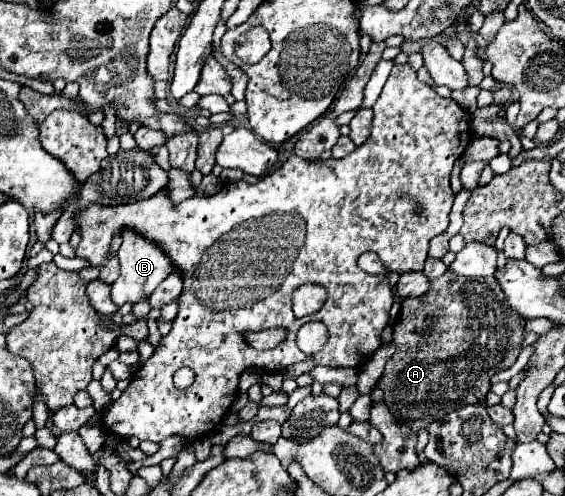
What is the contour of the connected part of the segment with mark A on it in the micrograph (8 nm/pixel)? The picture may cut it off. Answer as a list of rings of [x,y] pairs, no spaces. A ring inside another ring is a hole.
[[[447,269],[439,279],[431,281],[425,295],[407,297],[401,305],[401,315],[393,327],[393,343],[397,345],[397,353],[387,361],[385,373],[379,379],[379,389],[385,395],[385,405],[389,407],[391,415],[413,433],[419,433],[421,429],[427,429],[431,421],[451,413],[451,409],[459,409],[459,405],[481,403],[481,399],[489,393],[491,377],[497,371],[511,367],[521,353],[523,323],[525,319],[507,305],[495,277],[469,279]],[[429,315],[437,317],[433,327],[435,335],[427,345],[422,345],[420,340],[428,329],[425,319]]]

